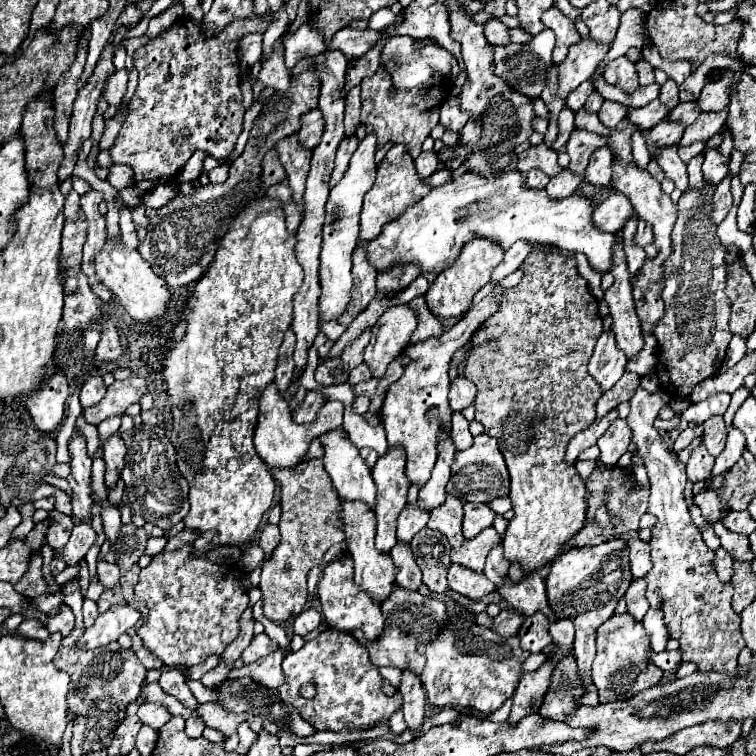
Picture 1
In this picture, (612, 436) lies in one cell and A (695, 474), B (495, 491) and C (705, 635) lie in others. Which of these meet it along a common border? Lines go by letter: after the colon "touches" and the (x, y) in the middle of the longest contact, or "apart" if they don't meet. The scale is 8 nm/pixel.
A: apart
B: apart
C: touches (629, 429)

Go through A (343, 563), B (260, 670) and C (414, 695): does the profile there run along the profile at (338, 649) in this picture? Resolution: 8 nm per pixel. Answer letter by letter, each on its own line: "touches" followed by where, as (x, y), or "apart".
A: touches (340, 630)
B: touches (282, 672)
C: touches (400, 698)

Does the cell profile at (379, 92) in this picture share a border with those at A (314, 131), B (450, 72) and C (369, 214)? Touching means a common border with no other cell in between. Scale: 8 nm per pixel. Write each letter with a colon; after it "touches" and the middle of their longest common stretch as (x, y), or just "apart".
A: apart
B: touches (418, 85)
C: touches (406, 148)

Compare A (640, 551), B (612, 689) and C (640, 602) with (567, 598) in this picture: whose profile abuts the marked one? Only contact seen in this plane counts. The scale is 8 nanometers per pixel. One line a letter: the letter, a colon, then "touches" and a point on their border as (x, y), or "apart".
A: touches (628, 559)
B: touches (594, 657)
C: touches (627, 588)

